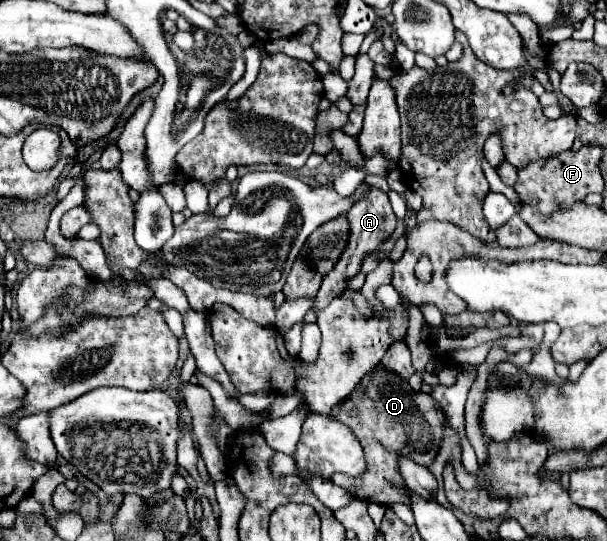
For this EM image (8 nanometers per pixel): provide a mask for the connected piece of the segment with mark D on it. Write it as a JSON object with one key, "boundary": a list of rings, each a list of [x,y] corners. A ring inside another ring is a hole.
{"boundary":[[[377,365],[373,371],[365,373],[365,379],[361,379],[359,385],[353,389],[353,397],[341,403],[337,419],[345,423],[363,445],[367,469],[361,477],[345,477],[341,473],[335,473],[331,481],[365,503],[377,503],[385,507],[393,503],[409,505],[411,497],[407,493],[405,483],[401,481],[397,457],[399,455],[413,457],[413,461],[425,467],[433,463],[445,433],[443,431],[445,415],[441,413],[437,401],[433,401],[423,391],[413,391],[403,377]],[[403,449],[407,449],[407,453],[401,453]]]}

